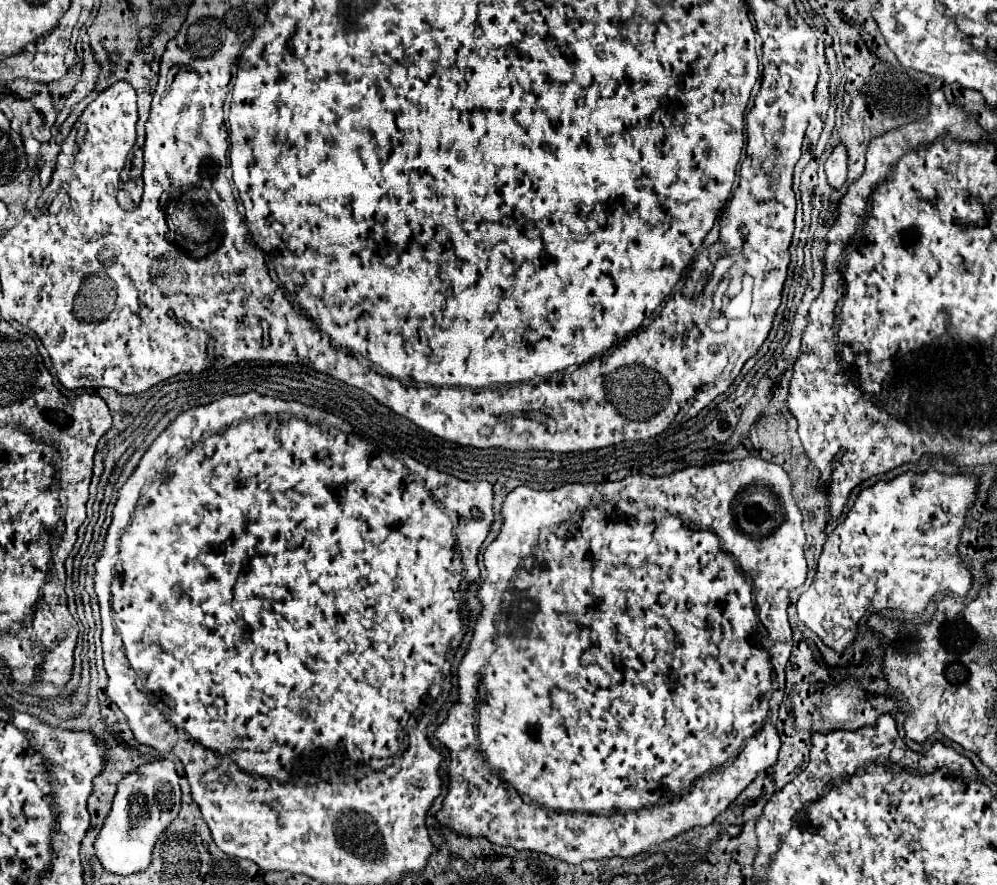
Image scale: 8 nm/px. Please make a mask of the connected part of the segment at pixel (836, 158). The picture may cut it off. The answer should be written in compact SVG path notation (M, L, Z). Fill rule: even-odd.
M837 144L825 162L825 174L833 188L841 186L847 180L847 148Z

